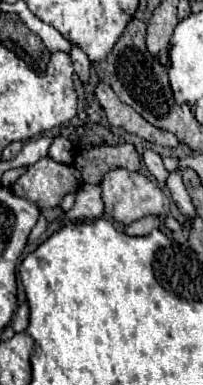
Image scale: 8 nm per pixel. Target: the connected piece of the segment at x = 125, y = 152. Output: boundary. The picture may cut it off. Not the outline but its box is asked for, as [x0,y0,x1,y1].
[74,145,140,185]

